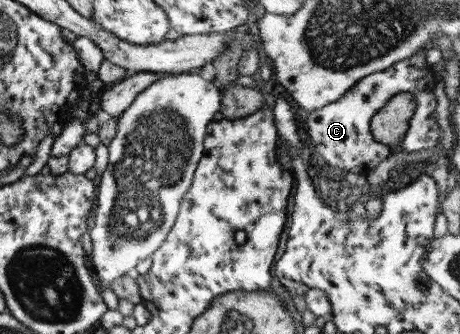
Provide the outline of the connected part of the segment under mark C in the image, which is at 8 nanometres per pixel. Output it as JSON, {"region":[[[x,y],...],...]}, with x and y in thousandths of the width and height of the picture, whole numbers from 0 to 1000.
{"region":[[[917,147],[889,174],[861,186],[843,210],[783,234],[743,284],[743,293],[691,329],[670,335],[665,398],[683,434],[680,461],[691,482],[722,503],[793,527],[822,485],[848,467],[857,443],[813,419],[802,389],[802,368],[813,338],[867,275],[896,281],[904,302],[904,323],[865,449],[900,455],[900,449],[928,446],[952,431],[957,392],[948,368],[948,341],[943,341],[950,305],[943,266],[952,240],[943,234],[935,201],[924,186],[922,153]]]}

